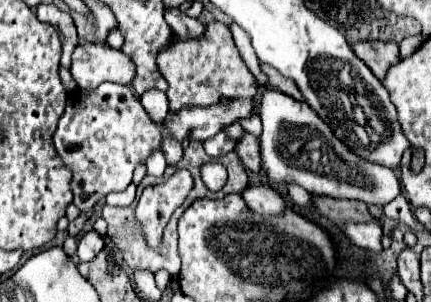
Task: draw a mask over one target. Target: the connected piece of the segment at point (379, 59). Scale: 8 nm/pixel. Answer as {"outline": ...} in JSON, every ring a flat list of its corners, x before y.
{"outline":[[357,42,353,52,371,68,371,72,383,80,387,70,401,60,397,42]]}

